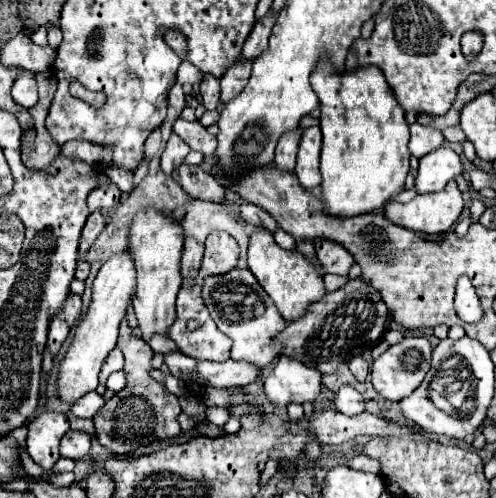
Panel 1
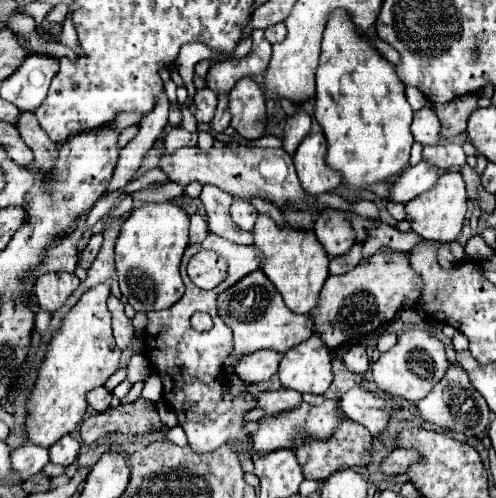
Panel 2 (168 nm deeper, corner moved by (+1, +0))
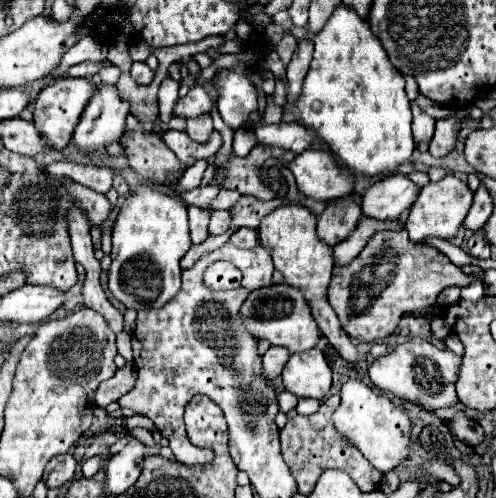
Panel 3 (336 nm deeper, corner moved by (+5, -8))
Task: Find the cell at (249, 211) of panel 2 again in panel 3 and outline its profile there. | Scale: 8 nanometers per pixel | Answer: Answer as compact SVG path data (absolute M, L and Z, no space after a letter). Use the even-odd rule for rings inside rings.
M214 210L212 218L210 218L210 226L208 226L210 236L224 234L228 230L228 226L230 226L230 212L226 212L226 210Z

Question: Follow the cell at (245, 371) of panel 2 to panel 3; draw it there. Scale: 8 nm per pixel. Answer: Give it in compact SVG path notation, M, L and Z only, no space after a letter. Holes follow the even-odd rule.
M270 346L264 354L264 374L266 374L266 378L270 378L270 380L278 378L282 374L288 358L290 358L290 352L286 348Z

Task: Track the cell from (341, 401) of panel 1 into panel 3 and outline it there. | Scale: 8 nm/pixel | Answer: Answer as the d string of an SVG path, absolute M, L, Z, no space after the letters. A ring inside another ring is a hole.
M346 380L342 384L340 406L332 414L332 422L338 434L344 440L348 440L352 446L356 446L364 454L364 458L380 472L394 470L412 452L410 450L412 420L402 408L394 406L386 394L376 392L370 386L366 394L366 386L362 380Z

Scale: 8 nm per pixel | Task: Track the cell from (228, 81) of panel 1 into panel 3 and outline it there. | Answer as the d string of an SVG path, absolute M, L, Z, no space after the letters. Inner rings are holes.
M178 130L164 132L162 140L178 156L178 160L184 166L192 166L200 158L204 158L204 160L212 158L218 152L218 148L222 146L222 136L218 132L212 132L212 136L206 144L194 144L194 140L190 140L186 136L186 132L178 132Z

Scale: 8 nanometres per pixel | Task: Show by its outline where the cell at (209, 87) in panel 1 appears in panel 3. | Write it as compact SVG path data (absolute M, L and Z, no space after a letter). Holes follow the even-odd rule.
M202 114L202 116L198 116L198 118L190 118L188 122L186 122L186 134L194 140L194 142L198 142L198 144L204 144L208 138L210 138L210 134L212 134L212 118L210 118L210 114Z

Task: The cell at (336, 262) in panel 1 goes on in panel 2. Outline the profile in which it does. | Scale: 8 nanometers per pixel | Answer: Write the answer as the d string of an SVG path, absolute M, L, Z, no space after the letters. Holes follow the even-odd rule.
M330 212L330 216L318 216L314 222L314 234L330 258L344 256L354 246L350 224L346 224L342 216L334 216L334 212Z

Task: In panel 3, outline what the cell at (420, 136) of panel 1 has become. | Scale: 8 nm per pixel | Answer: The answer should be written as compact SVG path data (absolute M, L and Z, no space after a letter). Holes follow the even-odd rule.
M412 106L412 132L414 132L414 142L430 142L432 134L434 134L434 124L436 120L432 116L428 116L426 112L422 112L418 106Z

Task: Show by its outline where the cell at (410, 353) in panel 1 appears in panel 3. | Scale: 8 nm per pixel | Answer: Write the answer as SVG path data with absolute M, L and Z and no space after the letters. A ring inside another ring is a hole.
M410 338L404 344L396 346L396 350L388 356L376 358L370 366L368 374L374 386L384 392L392 392L402 400L414 402L424 406L426 410L438 410L446 406L456 406L456 380L460 372L462 358L456 356L452 350L440 350L432 346L426 338Z

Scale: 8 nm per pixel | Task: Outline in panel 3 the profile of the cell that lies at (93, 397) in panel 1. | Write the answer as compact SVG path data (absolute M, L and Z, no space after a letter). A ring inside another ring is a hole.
M126 362L122 368L116 370L116 374L108 380L104 380L96 390L96 406L106 408L110 402L116 402L126 392L130 392L136 386L138 368L132 362Z

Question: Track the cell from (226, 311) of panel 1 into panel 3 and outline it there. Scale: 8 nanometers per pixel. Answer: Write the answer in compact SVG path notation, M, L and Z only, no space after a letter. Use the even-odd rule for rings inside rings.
M272 284L268 288L252 292L252 296L248 296L246 304L242 306L242 320L248 332L254 332L256 338L268 340L272 346L284 346L290 352L310 350L322 338L320 328L312 318L310 306L304 300L302 292L288 284Z

